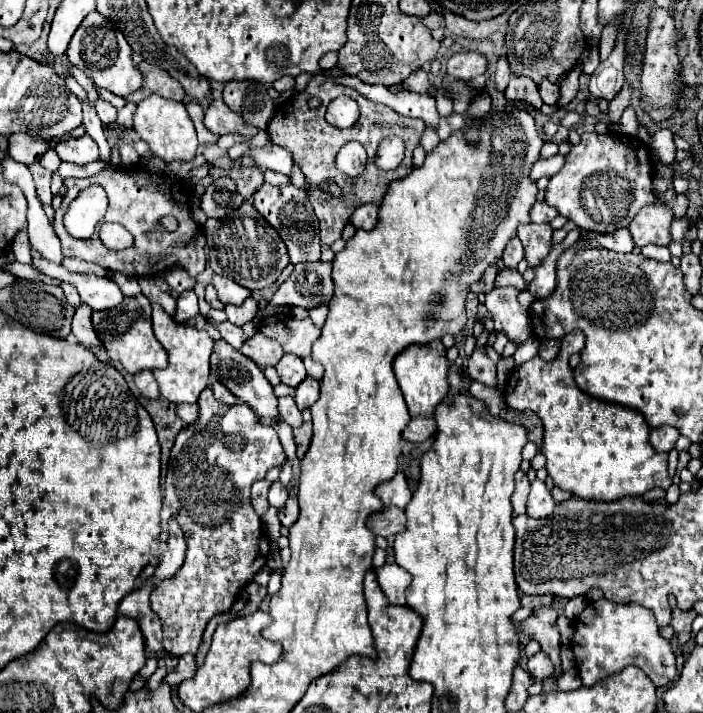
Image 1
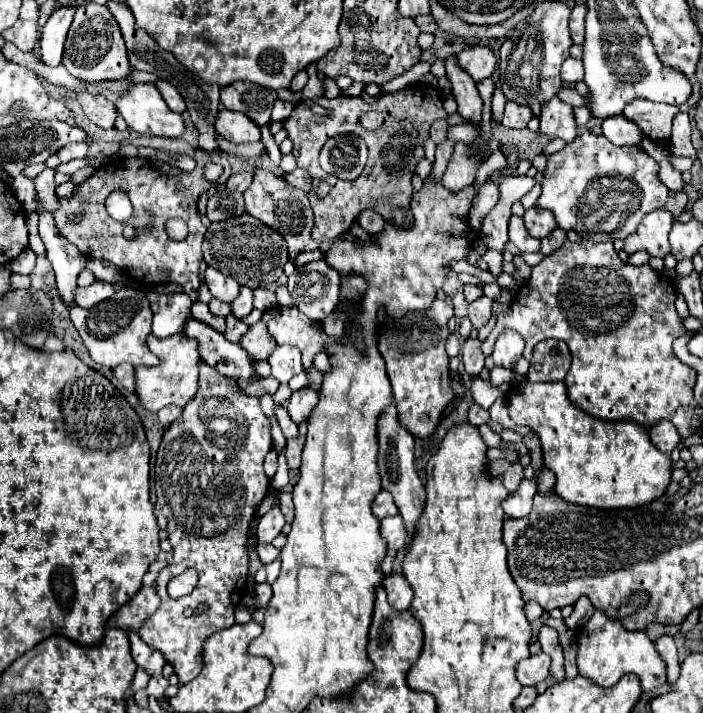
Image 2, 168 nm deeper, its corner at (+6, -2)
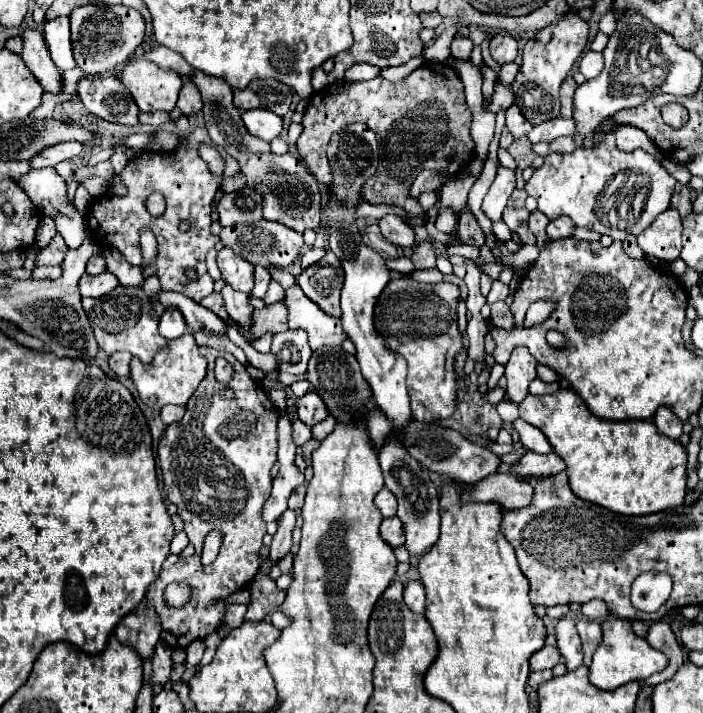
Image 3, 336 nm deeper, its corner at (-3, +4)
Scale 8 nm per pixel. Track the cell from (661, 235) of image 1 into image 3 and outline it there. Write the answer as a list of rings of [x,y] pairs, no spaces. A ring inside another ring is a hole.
[[[673,206],[667,208],[655,222],[643,230],[643,234],[637,236],[639,248],[647,256],[655,256],[659,260],[669,260],[673,262],[679,258],[681,250],[681,216],[679,210]]]

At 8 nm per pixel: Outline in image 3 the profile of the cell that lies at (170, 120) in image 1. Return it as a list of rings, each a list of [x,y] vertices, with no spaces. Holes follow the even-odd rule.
[[[135,60],[121,74],[121,82],[133,96],[141,112],[171,112],[177,106],[181,76],[173,70],[163,70],[147,60]]]

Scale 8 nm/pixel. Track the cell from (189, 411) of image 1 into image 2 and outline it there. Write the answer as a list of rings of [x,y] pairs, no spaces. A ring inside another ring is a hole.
[[[166,406],[166,408],[162,408],[160,412],[158,412],[158,420],[160,420],[160,424],[166,428],[166,426],[170,426],[178,416],[182,414],[182,408],[174,408],[174,406]]]

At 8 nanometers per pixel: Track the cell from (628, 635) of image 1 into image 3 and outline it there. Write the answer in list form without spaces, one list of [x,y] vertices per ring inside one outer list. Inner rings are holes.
[[[609,614],[601,622],[603,639],[599,648],[593,654],[593,662],[589,666],[589,680],[593,686],[601,688],[601,690],[615,690],[631,680],[647,680],[649,676],[653,676],[655,672],[661,672],[667,666],[667,656],[659,650],[655,650],[645,638],[637,636],[631,630],[629,620],[619,620],[615,616]]]

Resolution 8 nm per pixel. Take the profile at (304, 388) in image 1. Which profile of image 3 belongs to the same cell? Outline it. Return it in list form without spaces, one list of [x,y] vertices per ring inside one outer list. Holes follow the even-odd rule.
[[[311,390],[297,400],[297,416],[307,426],[313,426],[313,424],[325,420],[329,416],[329,410],[327,410],[325,402],[319,398],[319,394],[315,394]]]

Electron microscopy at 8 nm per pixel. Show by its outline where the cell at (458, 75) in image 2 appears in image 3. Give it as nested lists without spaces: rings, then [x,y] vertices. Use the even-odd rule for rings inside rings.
[[[453,38],[451,42],[451,56],[455,60],[471,60],[471,50],[473,50],[473,42],[469,38]]]

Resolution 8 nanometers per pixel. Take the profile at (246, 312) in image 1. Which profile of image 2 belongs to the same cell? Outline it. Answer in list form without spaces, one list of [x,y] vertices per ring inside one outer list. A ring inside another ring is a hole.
[[[240,288],[238,298],[232,302],[232,316],[244,318],[252,312],[252,290],[250,288]]]

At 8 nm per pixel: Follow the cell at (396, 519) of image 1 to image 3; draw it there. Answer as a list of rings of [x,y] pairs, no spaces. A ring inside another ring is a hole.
[[[391,516],[391,518],[385,518],[381,522],[381,538],[385,542],[389,542],[389,546],[403,546],[405,542],[405,534],[403,534],[403,524],[399,522],[397,516]]]

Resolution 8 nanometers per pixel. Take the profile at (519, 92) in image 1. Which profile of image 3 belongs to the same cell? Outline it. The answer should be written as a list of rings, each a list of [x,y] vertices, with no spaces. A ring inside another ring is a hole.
[[[513,104],[513,106],[507,110],[507,128],[509,128],[509,132],[511,132],[515,138],[521,138],[521,136],[525,136],[533,126],[531,126],[531,122],[525,120],[525,116],[521,114],[521,110]]]

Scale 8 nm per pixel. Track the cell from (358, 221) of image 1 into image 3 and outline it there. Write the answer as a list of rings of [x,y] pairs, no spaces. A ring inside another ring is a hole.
[[[383,216],[379,220],[379,230],[397,246],[411,246],[415,242],[415,232],[399,216]]]

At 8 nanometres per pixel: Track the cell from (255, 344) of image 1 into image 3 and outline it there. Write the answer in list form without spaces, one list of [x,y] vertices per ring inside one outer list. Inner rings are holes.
[[[283,302],[265,306],[265,308],[253,312],[249,332],[255,338],[261,338],[267,332],[277,334],[277,332],[283,332],[283,330],[287,330],[287,308],[283,306]]]

